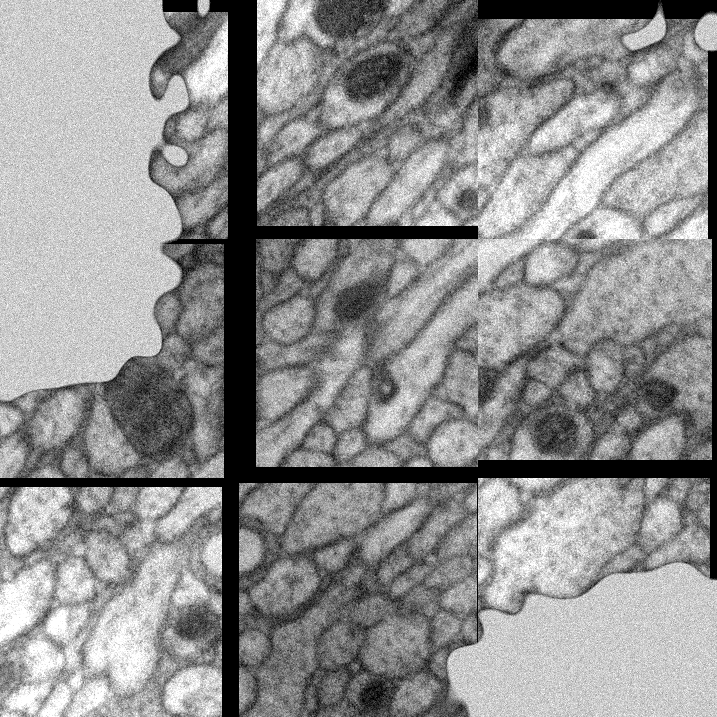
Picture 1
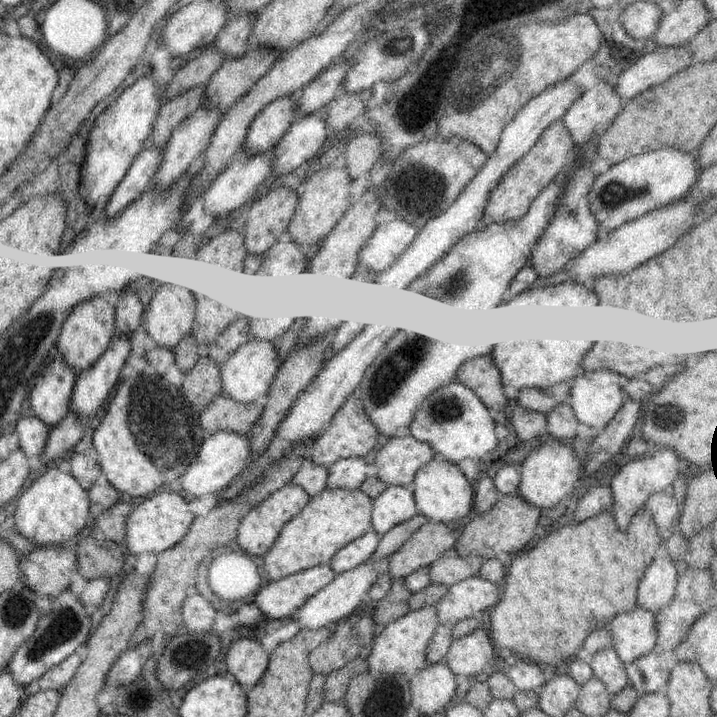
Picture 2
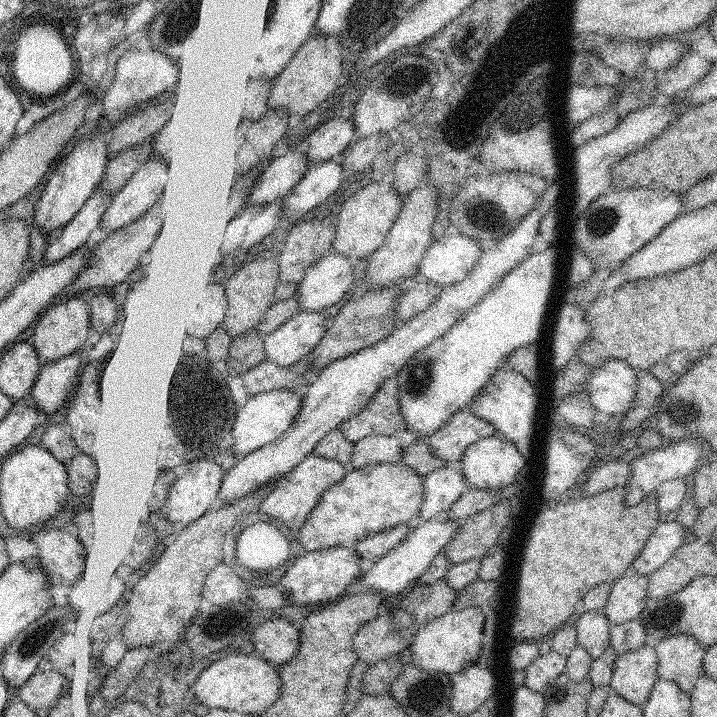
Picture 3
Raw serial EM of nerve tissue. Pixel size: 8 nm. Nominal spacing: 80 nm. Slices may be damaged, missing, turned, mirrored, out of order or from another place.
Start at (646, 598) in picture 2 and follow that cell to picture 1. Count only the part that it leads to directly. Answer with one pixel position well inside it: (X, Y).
(661, 519)

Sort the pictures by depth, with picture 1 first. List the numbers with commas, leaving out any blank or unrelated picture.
1, 3, 2

